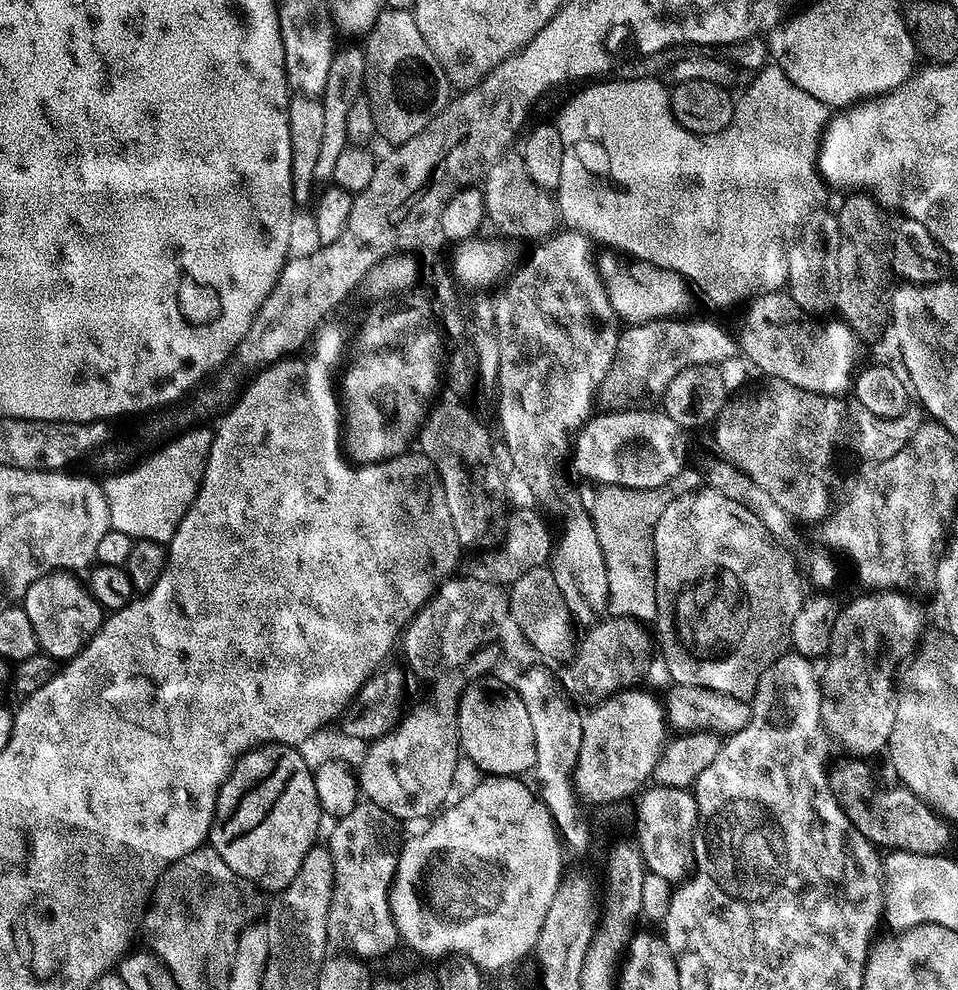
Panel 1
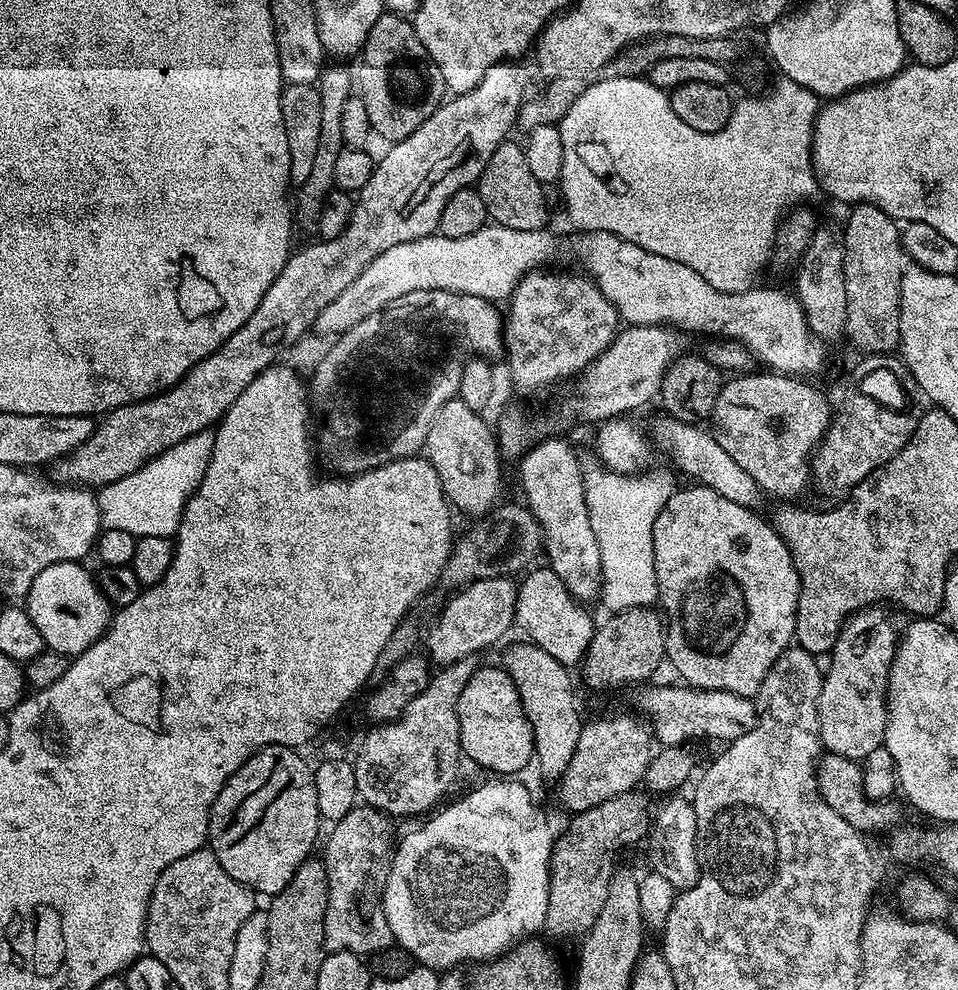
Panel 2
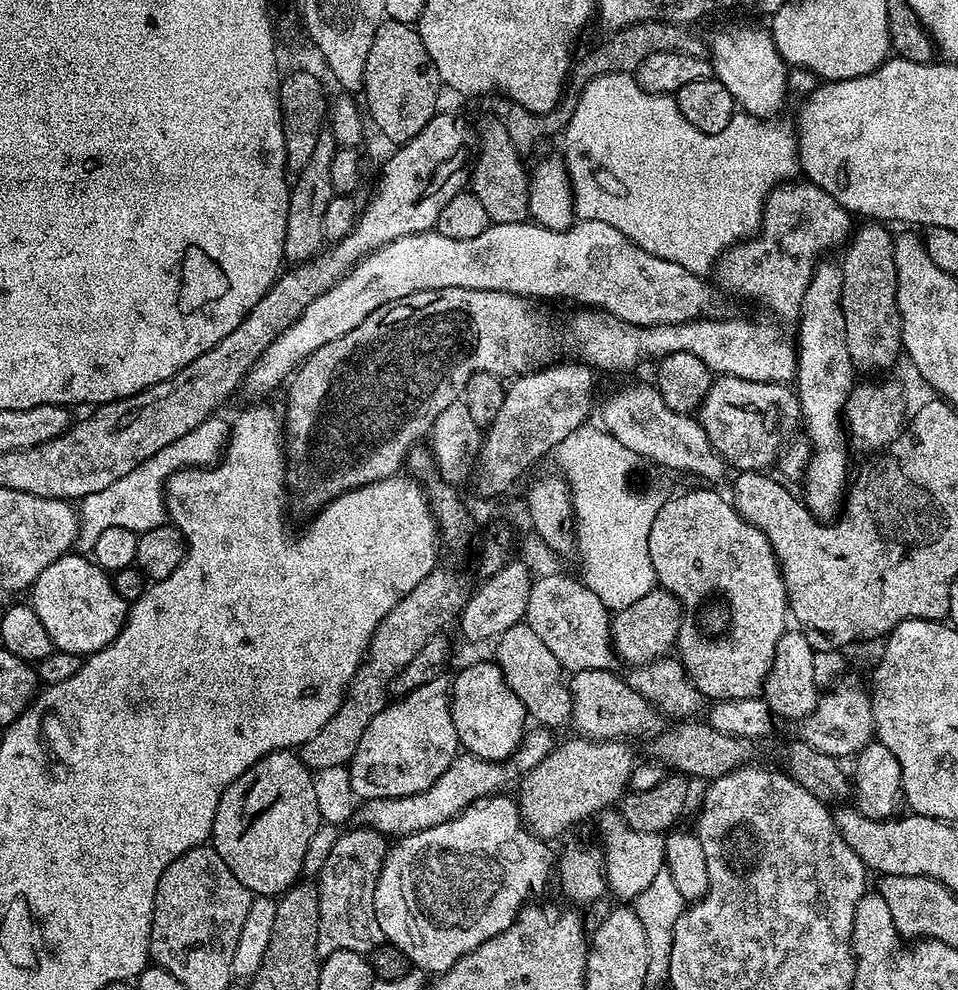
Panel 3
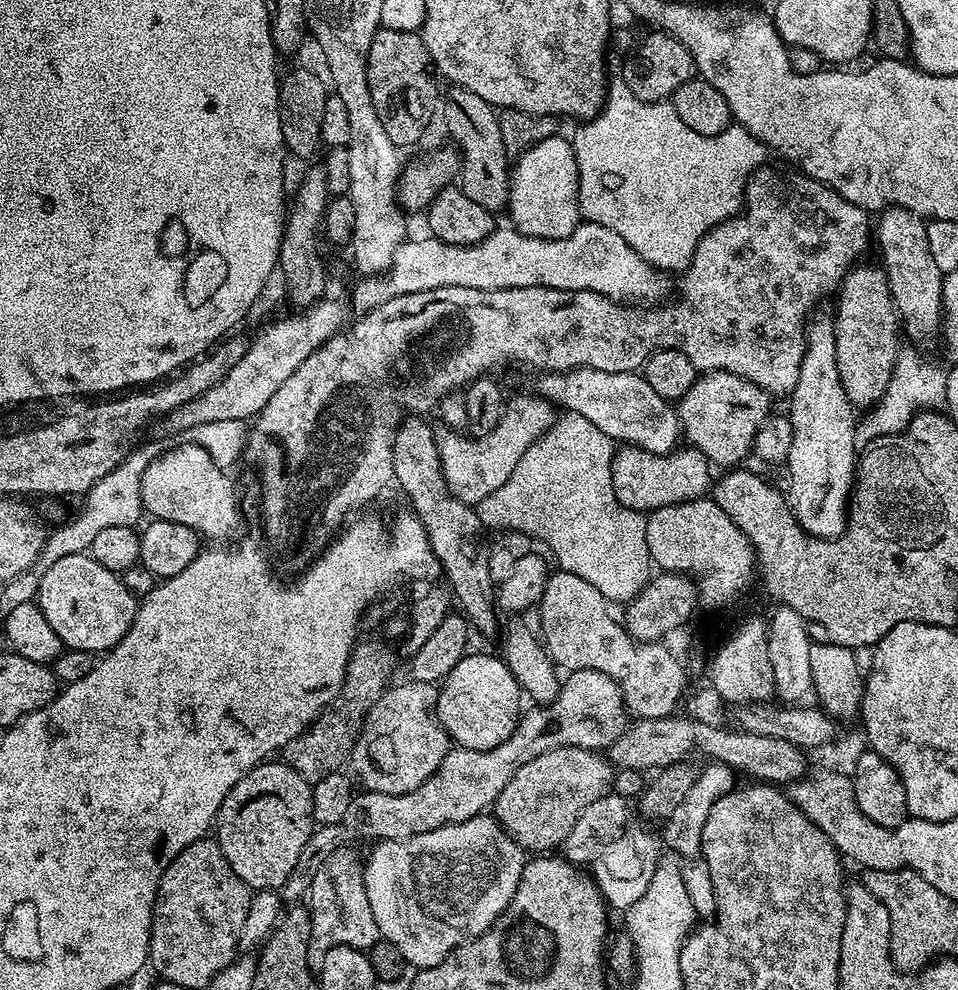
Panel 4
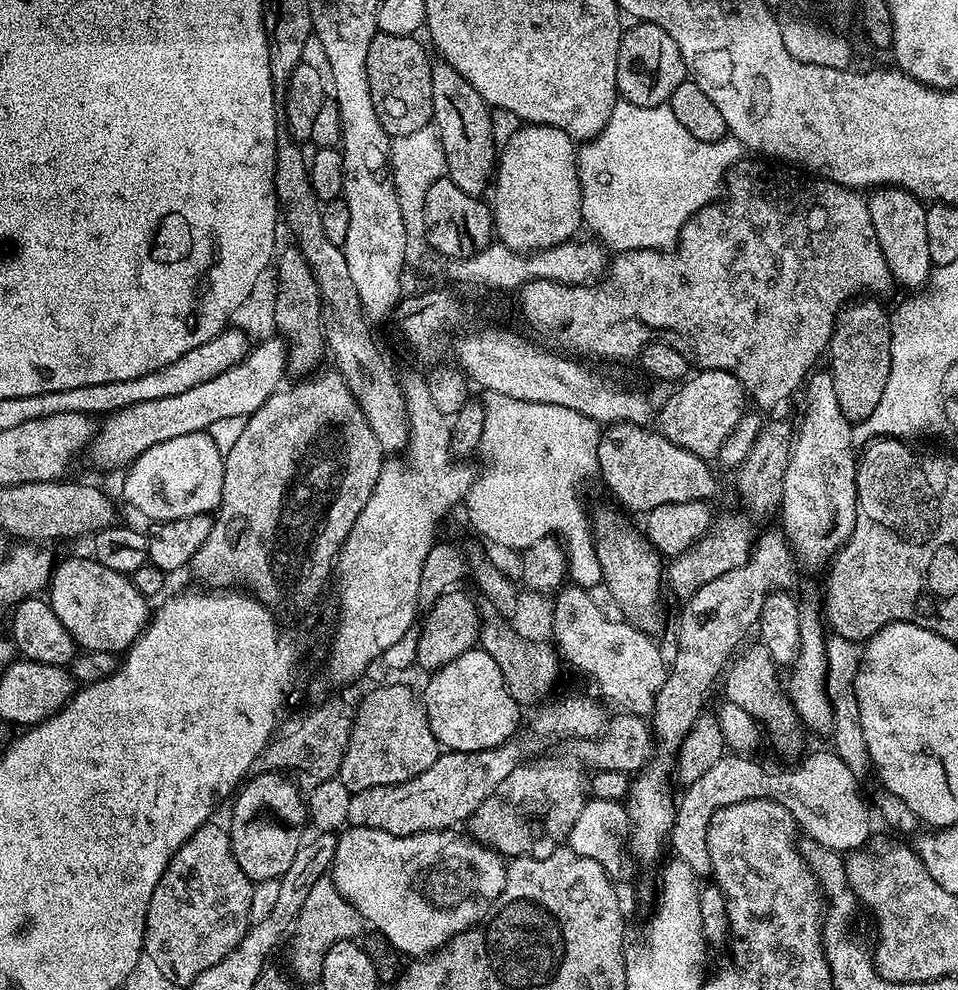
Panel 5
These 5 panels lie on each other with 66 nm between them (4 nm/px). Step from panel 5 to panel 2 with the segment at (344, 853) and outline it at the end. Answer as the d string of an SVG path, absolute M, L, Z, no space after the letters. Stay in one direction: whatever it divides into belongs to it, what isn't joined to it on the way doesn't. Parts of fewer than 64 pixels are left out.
M494 778L492 782L486 782L456 802L448 805L440 814L433 813L424 826L418 830L408 832L399 837L396 851L392 853L392 865L390 874L386 878L384 887L384 913L386 922L390 922L392 939L399 947L406 949L412 955L417 965L437 970L452 970L463 960L476 960L475 962L487 962L495 960L497 956L503 956L509 948L513 947L521 939L528 938L539 933L544 928L544 919L548 909L550 898L550 882L552 878L552 846L554 843L554 831L552 832L545 812L535 804L529 790L520 782L514 782L512 778Z

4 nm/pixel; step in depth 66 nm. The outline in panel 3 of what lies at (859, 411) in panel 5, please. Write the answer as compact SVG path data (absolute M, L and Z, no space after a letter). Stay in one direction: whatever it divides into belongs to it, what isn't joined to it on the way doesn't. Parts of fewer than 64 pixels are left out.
M864 222L853 231L843 249L844 260L840 264L842 274L842 314L844 315L844 342L852 359L853 369L876 372L888 368L896 359L901 359L900 315L896 305L896 271L892 253L893 233L888 233L883 223Z

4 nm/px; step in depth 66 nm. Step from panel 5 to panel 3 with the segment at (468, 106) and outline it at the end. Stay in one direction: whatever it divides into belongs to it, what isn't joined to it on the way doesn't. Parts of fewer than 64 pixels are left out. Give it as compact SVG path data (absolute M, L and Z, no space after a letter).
M503 119L488 120L484 129L478 132L478 151L474 156L472 180L470 176L470 191L486 210L489 221L493 224L509 224L510 222L525 223L528 213L528 185L530 172L524 169L520 161L521 149L517 141L505 128Z

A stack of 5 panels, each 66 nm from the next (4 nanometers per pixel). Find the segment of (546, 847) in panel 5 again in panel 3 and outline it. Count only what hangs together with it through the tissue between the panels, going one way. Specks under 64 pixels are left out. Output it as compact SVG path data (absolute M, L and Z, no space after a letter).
M575 739L568 740L565 744L557 743L542 758L542 762L538 762L538 766L531 768L519 781L520 817L525 827L545 842L552 842L555 836L582 823L587 816L593 817L602 810L609 809L625 795L628 788L634 759L632 760L632 752L624 745L627 743L623 739Z

